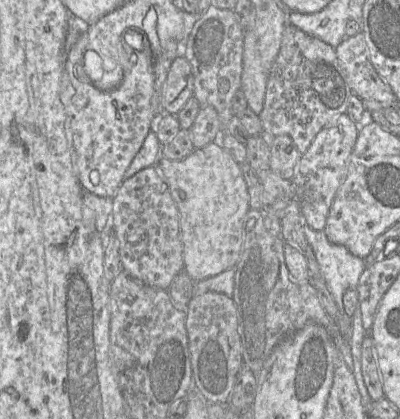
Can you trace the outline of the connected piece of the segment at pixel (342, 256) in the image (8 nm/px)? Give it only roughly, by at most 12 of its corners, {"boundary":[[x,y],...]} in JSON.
{"boundary":[[304,224],[327,289],[343,311],[364,259]]}

